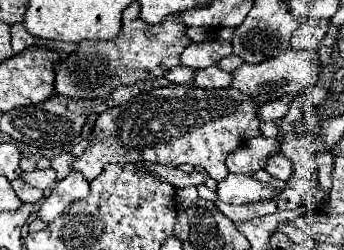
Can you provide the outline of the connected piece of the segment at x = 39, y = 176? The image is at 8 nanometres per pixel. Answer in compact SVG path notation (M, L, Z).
M47 168L47 170L23 172L23 174L21 174L21 178L23 178L27 184L31 184L31 186L35 186L35 188L45 190L49 184L53 184L53 182L57 180L57 174L55 174L55 170L53 170L53 168Z

